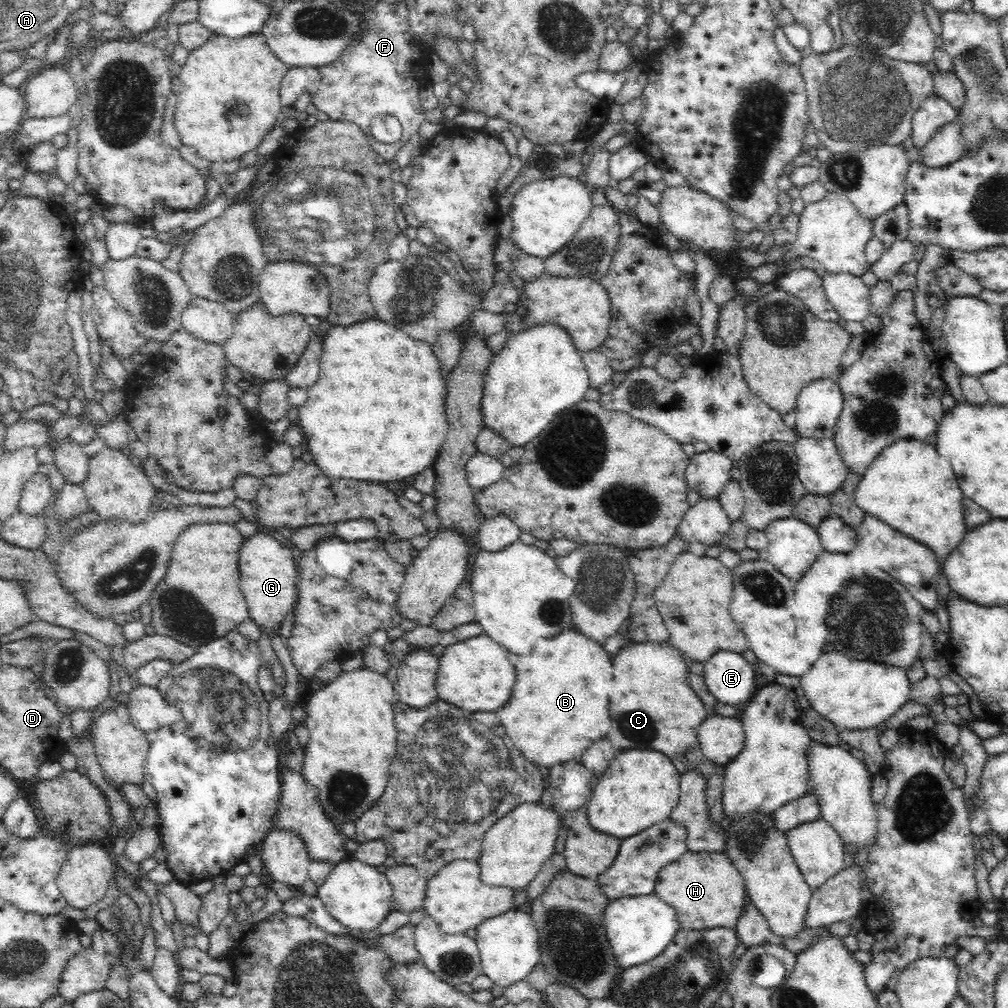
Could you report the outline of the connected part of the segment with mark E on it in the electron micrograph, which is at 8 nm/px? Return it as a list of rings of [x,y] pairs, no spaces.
[[[722,649],[703,664],[701,677],[714,698],[739,708],[746,700],[750,700],[756,674],[744,656],[730,652],[729,649]]]

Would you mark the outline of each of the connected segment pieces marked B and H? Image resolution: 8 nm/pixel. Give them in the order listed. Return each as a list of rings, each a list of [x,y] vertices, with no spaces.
[[[573,626],[548,639],[538,638],[530,656],[508,656],[516,670],[516,682],[508,702],[494,714],[512,741],[513,747],[538,768],[560,766],[566,762],[580,763],[583,752],[610,732],[608,692],[612,688],[612,658],[603,645],[588,640]]]
[[[688,851],[657,874],[653,893],[665,901],[677,916],[678,931],[735,928],[747,896],[741,872],[724,853]]]

